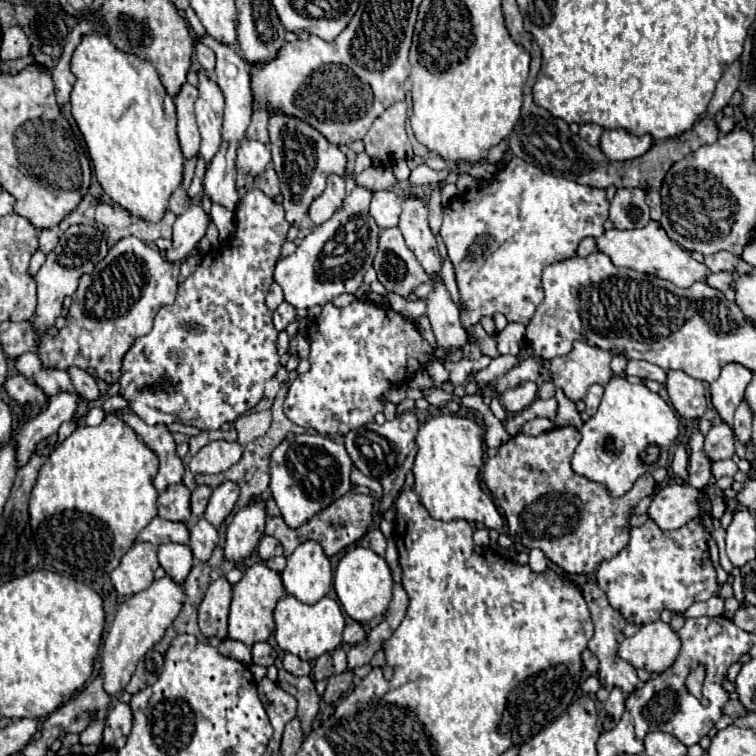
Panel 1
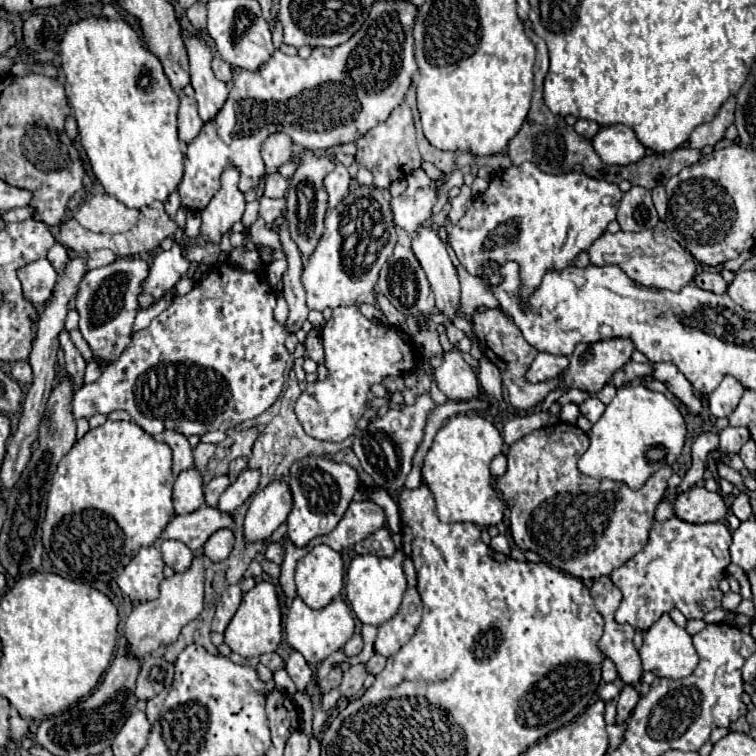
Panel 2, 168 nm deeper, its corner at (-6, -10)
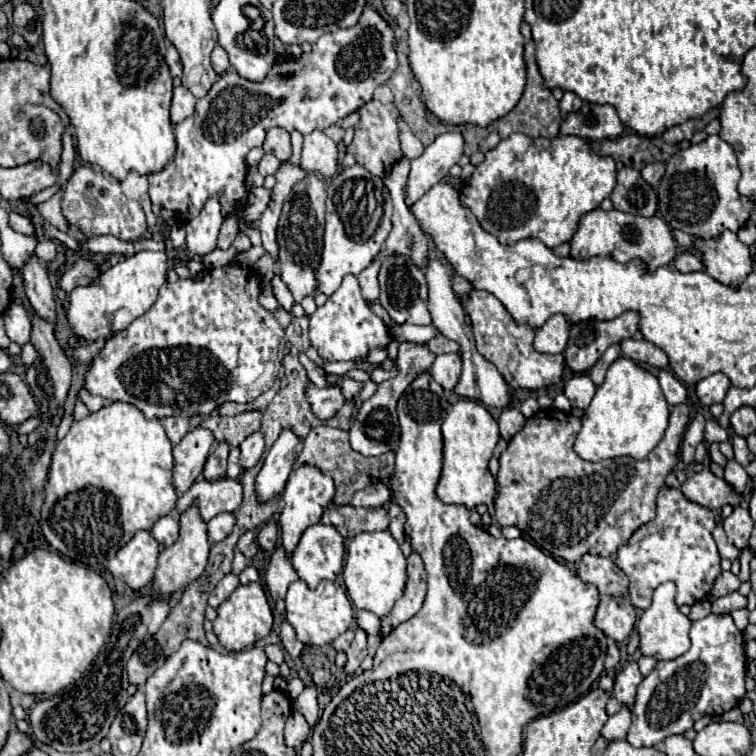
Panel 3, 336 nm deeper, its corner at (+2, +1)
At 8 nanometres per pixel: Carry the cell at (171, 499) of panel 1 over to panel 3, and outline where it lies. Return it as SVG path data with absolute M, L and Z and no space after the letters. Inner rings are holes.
M192 428L184 440L180 440L180 444L174 446L174 486L176 490L182 494L186 492L202 474L204 462L208 458L208 452L214 444L214 434L204 428Z

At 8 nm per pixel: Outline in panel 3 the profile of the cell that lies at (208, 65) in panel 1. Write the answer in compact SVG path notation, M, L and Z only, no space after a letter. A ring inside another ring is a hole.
M216 46L212 50L212 68L218 72L218 74L224 74L228 68L230 68L230 60L228 60L228 54L224 52L224 48Z

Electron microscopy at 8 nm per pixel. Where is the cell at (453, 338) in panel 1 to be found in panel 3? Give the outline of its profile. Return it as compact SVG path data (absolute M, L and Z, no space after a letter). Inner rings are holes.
M440 354L436 356L432 368L430 368L430 374L432 378L442 384L444 390L454 390L458 378L460 378L460 372L462 372L462 360L458 354Z

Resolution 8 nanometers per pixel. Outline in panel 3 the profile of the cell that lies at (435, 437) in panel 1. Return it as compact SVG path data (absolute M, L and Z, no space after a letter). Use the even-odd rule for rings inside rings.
M458 400L442 424L442 434L444 434L444 466L436 488L438 498L446 504L462 504L468 510L476 508L478 504L486 504L488 508L492 508L496 480L488 470L488 460L492 458L492 452L500 440L498 422L484 408L484 404L476 400Z

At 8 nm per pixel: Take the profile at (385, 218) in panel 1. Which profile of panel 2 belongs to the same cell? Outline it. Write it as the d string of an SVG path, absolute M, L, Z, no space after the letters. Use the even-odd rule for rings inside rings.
M422 169L408 175L408 189L400 197L390 199L392 215L396 227L408 231L410 235L432 217L432 205L436 201L438 183L430 181Z

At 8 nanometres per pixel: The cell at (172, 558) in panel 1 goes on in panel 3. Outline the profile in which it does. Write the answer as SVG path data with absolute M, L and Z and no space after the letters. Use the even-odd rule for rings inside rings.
M172 514L162 516L162 518L154 524L152 534L154 534L154 538L156 538L160 544L170 546L170 544L176 540L176 536L178 536L178 520L176 520Z

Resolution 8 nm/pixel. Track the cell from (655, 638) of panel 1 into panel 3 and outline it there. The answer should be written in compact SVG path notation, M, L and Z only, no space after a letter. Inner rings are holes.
M666 582L662 586L656 588L654 592L654 600L652 606L648 610L644 610L644 614L638 620L638 634L640 634L640 652L644 656L652 656L656 660L674 660L678 656L682 656L688 648L690 648L690 638L688 638L688 630L690 630L690 618L684 616L676 602L674 602L674 594L676 594L676 586L672 582Z

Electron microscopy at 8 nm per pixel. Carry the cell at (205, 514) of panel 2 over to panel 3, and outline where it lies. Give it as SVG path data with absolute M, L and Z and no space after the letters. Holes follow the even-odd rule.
M200 478L188 492L184 492L178 500L178 512L190 508L196 500L202 518L208 522L220 512L236 512L242 504L242 484L232 478L220 480L204 480Z

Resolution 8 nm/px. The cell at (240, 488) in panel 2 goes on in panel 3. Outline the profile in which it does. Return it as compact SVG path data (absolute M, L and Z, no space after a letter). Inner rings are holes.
M252 432L252 434L240 444L240 450L242 450L242 454L240 454L240 464L242 464L244 468L252 468L252 466L260 460L260 456L262 456L262 452L264 452L264 434L262 434L262 432Z

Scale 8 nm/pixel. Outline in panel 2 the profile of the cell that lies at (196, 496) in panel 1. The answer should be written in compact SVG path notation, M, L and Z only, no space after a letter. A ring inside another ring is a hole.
M222 475L222 477L214 477L208 485L204 485L204 499L206 499L206 505L208 507L216 507L218 503L218 497L224 493L224 489L230 485L228 477Z

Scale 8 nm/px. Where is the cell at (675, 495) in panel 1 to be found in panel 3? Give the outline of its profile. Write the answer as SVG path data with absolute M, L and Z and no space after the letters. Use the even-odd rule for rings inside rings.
M704 468L700 474L690 476L680 490L684 496L704 508L718 510L726 504L738 506L742 500L742 494L738 494L724 478L718 478L710 472L710 468Z

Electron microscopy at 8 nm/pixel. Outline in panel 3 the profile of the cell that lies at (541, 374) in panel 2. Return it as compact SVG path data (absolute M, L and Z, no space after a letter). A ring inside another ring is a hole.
M552 316L538 330L534 348L538 352L546 352L546 354L560 354L566 348L568 332L570 332L570 324L568 324L566 316Z

